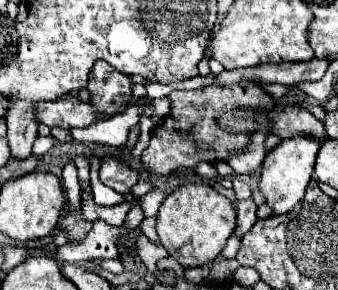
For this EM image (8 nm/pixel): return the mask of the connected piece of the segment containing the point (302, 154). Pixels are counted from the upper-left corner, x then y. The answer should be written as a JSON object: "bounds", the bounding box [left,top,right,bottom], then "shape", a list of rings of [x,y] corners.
{"bounds":[259,136,321,214],"shape":[[[293,136],[281,140],[279,146],[267,152],[261,166],[263,172],[261,172],[259,188],[265,194],[267,204],[273,208],[273,214],[289,212],[305,196],[305,188],[313,176],[313,164],[319,148],[321,148],[321,140],[315,136]]]}

